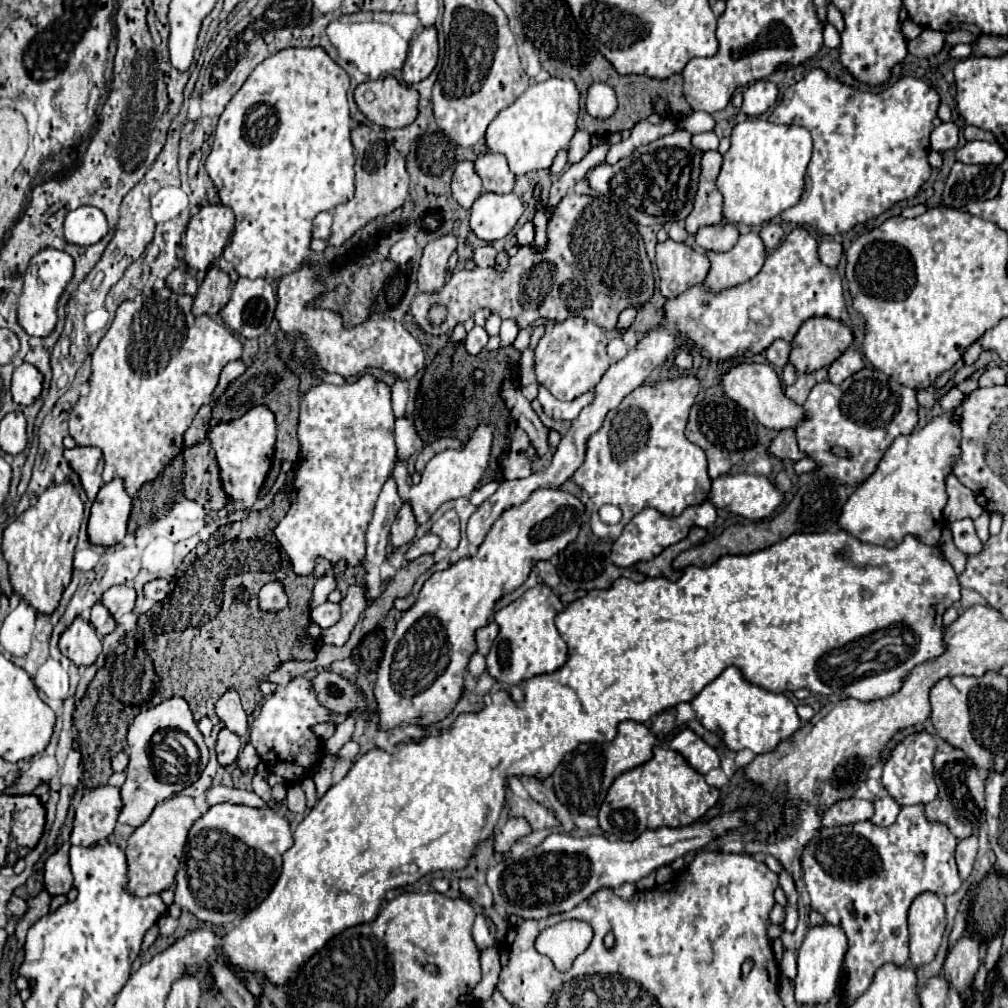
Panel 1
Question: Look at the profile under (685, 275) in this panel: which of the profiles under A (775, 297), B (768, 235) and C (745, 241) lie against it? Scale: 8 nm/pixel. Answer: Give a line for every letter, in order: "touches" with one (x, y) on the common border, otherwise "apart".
A: touches (684, 291)
B: apart
C: touches (709, 264)

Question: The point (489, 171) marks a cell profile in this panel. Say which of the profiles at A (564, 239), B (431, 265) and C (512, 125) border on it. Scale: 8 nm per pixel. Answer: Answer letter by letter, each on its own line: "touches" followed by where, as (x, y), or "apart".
A: apart
B: apart
C: touches (505, 159)

